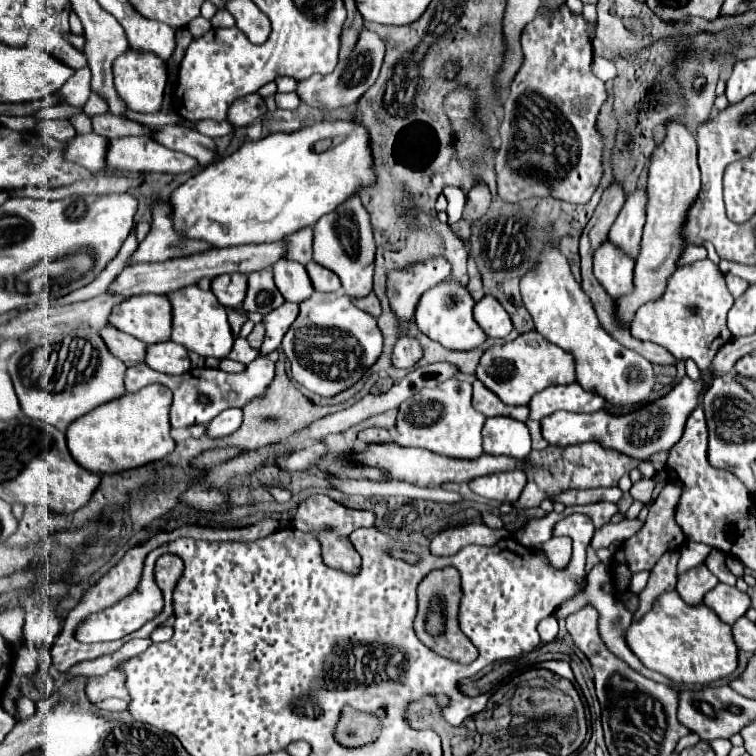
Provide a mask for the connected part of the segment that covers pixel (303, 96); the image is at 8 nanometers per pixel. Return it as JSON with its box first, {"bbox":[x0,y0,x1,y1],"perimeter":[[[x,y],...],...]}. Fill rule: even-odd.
{"bbox":[297,27,385,109],"perimeter":[[[363,27],[359,31],[359,39],[357,39],[355,49],[351,51],[351,55],[345,61],[337,63],[333,73],[329,73],[325,77],[311,75],[309,79],[299,81],[297,95],[303,103],[319,107],[319,109],[337,109],[337,107],[353,105],[377,81],[383,57],[385,57],[385,41],[377,33],[371,33],[367,27]]]}

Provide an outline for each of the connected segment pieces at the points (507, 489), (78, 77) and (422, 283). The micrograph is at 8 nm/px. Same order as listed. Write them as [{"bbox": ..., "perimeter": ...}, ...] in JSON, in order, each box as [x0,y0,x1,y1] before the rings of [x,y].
[{"bbox":[469,469,527,503],"perimeter":[[[515,469],[509,473],[491,473],[487,477],[475,477],[473,481],[469,481],[469,487],[473,493],[485,499],[495,499],[501,503],[515,503],[525,483],[527,483],[525,473]]]},{"bbox":[55,67,91,107],"perimeter":[[[89,67],[75,71],[75,75],[67,81],[67,85],[59,89],[59,93],[55,93],[59,97],[59,103],[67,103],[71,107],[83,107],[91,93],[89,81],[91,81]]]},{"bbox":[387,257,451,329],"perimeter":[[[429,257],[417,263],[405,265],[403,269],[393,269],[387,273],[387,297],[391,311],[397,321],[401,321],[401,329],[407,329],[413,319],[415,305],[425,289],[437,285],[451,273],[451,263],[445,257]]]}]

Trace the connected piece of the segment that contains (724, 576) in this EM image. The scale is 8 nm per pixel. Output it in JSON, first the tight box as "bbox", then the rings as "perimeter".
{"bbox":[705,549,737,585],"perimeter":[[[713,549],[705,561],[707,569],[721,581],[721,583],[727,583],[727,585],[735,585],[737,583],[737,577],[727,569],[725,565],[725,555],[719,553],[719,549]]]}

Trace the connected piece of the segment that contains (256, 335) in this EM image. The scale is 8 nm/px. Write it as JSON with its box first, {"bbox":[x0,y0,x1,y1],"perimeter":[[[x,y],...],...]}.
{"bbox":[247,323,265,349],"perimeter":[[[257,323],[255,329],[251,331],[251,335],[247,337],[247,341],[249,341],[249,345],[251,345],[253,349],[259,349],[261,343],[263,343],[263,337],[265,337],[265,329],[263,329],[261,323]]]}

